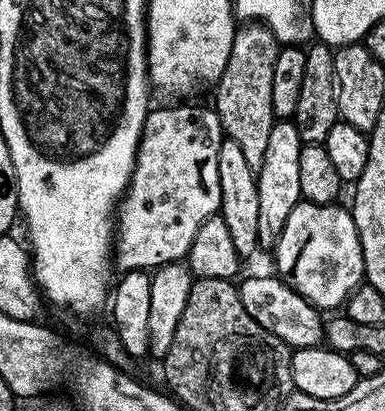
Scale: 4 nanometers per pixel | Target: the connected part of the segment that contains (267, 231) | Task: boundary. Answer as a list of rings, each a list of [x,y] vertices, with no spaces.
[[[292,119],[274,120],[271,135],[267,139],[267,151],[263,155],[263,167],[256,170],[259,187],[259,246],[276,246],[279,235],[283,235],[283,226],[287,215],[303,199],[299,187],[299,151],[302,139],[297,125]]]

